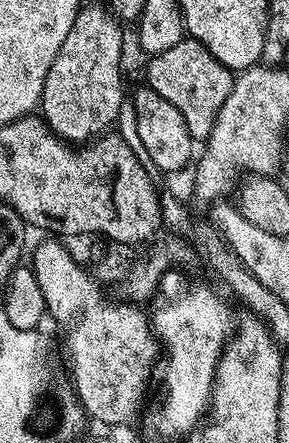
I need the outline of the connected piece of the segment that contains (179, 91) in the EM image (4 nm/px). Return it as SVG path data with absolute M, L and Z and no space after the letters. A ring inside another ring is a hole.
M185 38L178 42L178 46L170 46L170 50L162 50L162 54L151 57L147 61L147 87L152 88L166 102L178 106L182 118L186 118L186 126L190 130L193 141L207 141L214 130L214 122L218 118L218 110L222 110L222 102L230 98L230 90L234 79L233 69L227 68L202 42Z

